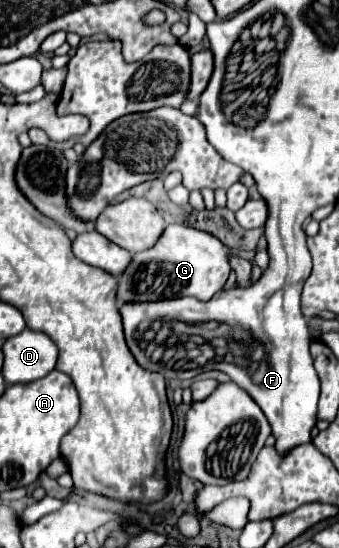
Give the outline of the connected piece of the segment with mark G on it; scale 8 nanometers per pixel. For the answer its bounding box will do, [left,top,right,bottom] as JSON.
[116,225,230,303]

